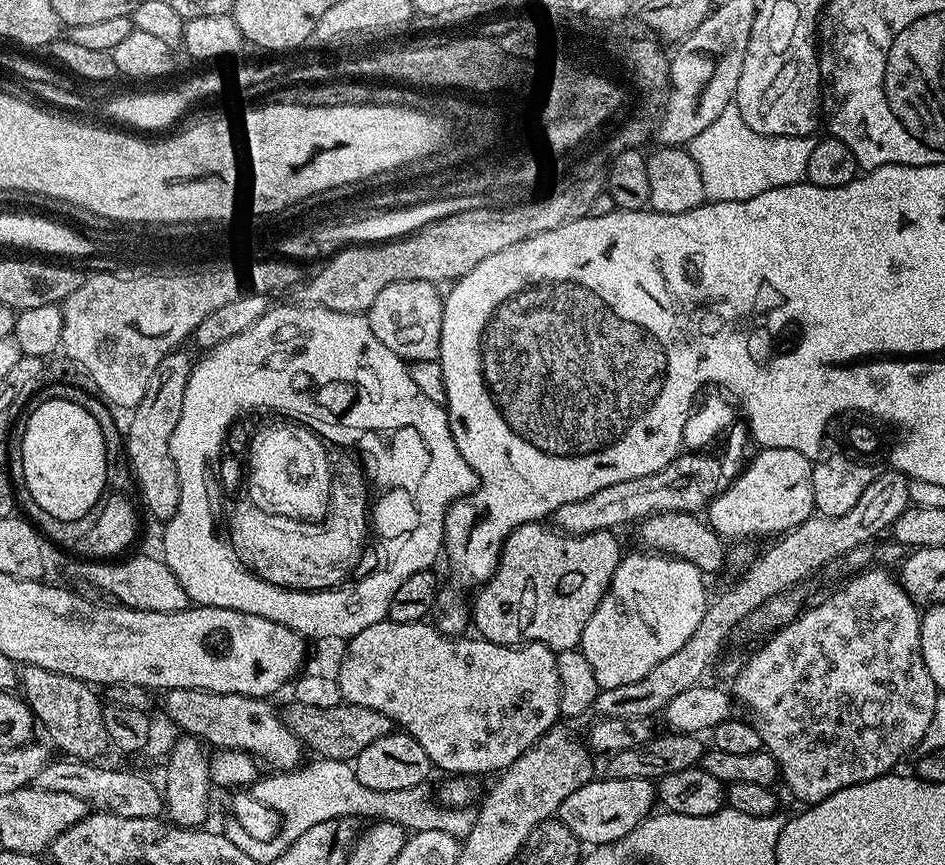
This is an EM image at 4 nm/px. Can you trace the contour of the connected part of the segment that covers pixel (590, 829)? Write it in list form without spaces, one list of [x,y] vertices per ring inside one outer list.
[[[593,778],[560,804],[558,819],[585,845],[615,844],[648,819],[653,811],[652,803],[655,805],[657,800],[656,784],[651,780]]]

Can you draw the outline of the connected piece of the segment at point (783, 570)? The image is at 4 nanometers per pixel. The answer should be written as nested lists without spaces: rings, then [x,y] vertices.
[[[898,470],[892,472],[877,471],[874,482],[866,486],[862,498],[854,505],[854,510],[846,510],[846,514],[837,516],[821,516],[813,514],[804,520],[791,532],[785,532],[772,544],[741,576],[733,588],[728,588],[720,597],[713,599],[708,609],[702,614],[702,622],[698,622],[698,630],[686,638],[686,646],[663,662],[658,662],[646,678],[638,682],[630,682],[626,686],[614,686],[600,690],[596,696],[595,711],[600,711],[601,717],[610,718],[652,718],[663,713],[670,698],[682,694],[682,690],[690,690],[705,679],[704,671],[716,660],[716,655],[724,648],[724,643],[732,636],[736,627],[743,625],[748,615],[758,606],[762,606],[774,594],[782,594],[786,590],[805,583],[811,572],[834,560],[839,561],[845,553],[854,546],[860,546],[875,541],[879,532],[887,533],[892,523],[910,507],[908,498],[909,479]]]

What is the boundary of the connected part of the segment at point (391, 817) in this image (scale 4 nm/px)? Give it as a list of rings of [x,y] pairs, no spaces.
[[[312,758],[312,761],[305,763],[303,766],[293,769],[291,772],[278,772],[273,771],[272,776],[261,775],[257,779],[256,783],[251,785],[250,794],[254,799],[262,804],[262,806],[269,809],[269,811],[276,813],[278,817],[278,840],[281,840],[281,845],[287,846],[294,843],[298,838],[302,838],[302,834],[306,834],[306,830],[311,830],[314,826],[318,826],[318,822],[330,822],[331,820],[347,820],[349,818],[361,818],[360,816],[369,816],[367,819],[372,822],[379,822],[381,820],[389,820],[391,824],[400,824],[406,830],[415,830],[421,832],[422,830],[442,830],[446,834],[455,836],[457,838],[466,838],[470,834],[470,830],[474,826],[476,821],[475,811],[471,807],[465,806],[460,808],[446,808],[439,803],[427,800],[426,797],[420,796],[422,794],[420,788],[407,788],[406,790],[390,790],[389,792],[383,792],[382,790],[370,790],[368,786],[362,786],[362,782],[358,782],[356,777],[355,767],[349,761],[346,760],[326,760],[323,758]]]

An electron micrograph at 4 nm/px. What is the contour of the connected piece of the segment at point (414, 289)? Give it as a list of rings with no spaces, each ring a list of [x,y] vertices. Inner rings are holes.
[[[407,280],[406,282],[390,282],[374,298],[367,310],[368,325],[374,330],[374,338],[386,346],[386,350],[394,350],[401,360],[435,360],[440,354],[440,339],[442,338],[442,318],[444,317],[444,296],[441,289],[425,280]]]

